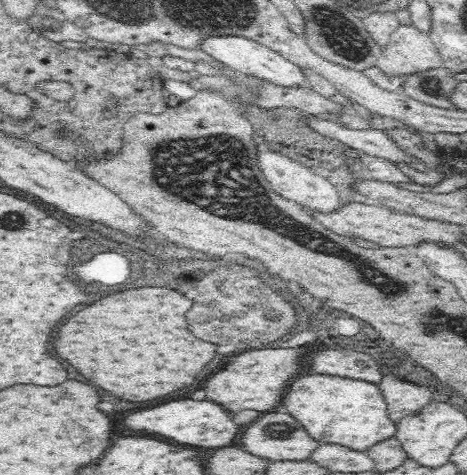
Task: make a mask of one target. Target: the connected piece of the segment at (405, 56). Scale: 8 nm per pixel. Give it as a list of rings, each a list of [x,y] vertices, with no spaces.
[[[400,23],[392,32],[388,44],[379,50],[375,66],[388,75],[402,77],[443,67],[442,58],[435,54],[434,41],[412,23]]]

